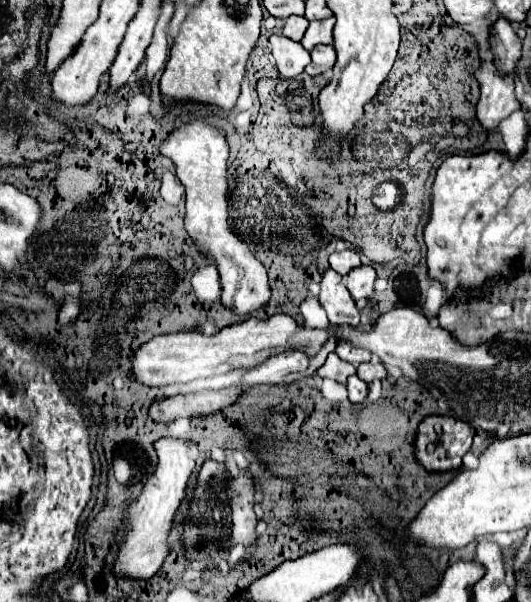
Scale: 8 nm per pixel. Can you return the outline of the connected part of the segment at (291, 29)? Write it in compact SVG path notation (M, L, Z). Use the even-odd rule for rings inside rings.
M289 16L287 22L285 22L285 26L283 26L283 34L285 34L287 38L299 42L299 40L303 38L305 30L307 30L307 24L309 24L309 22L305 20L305 16Z

